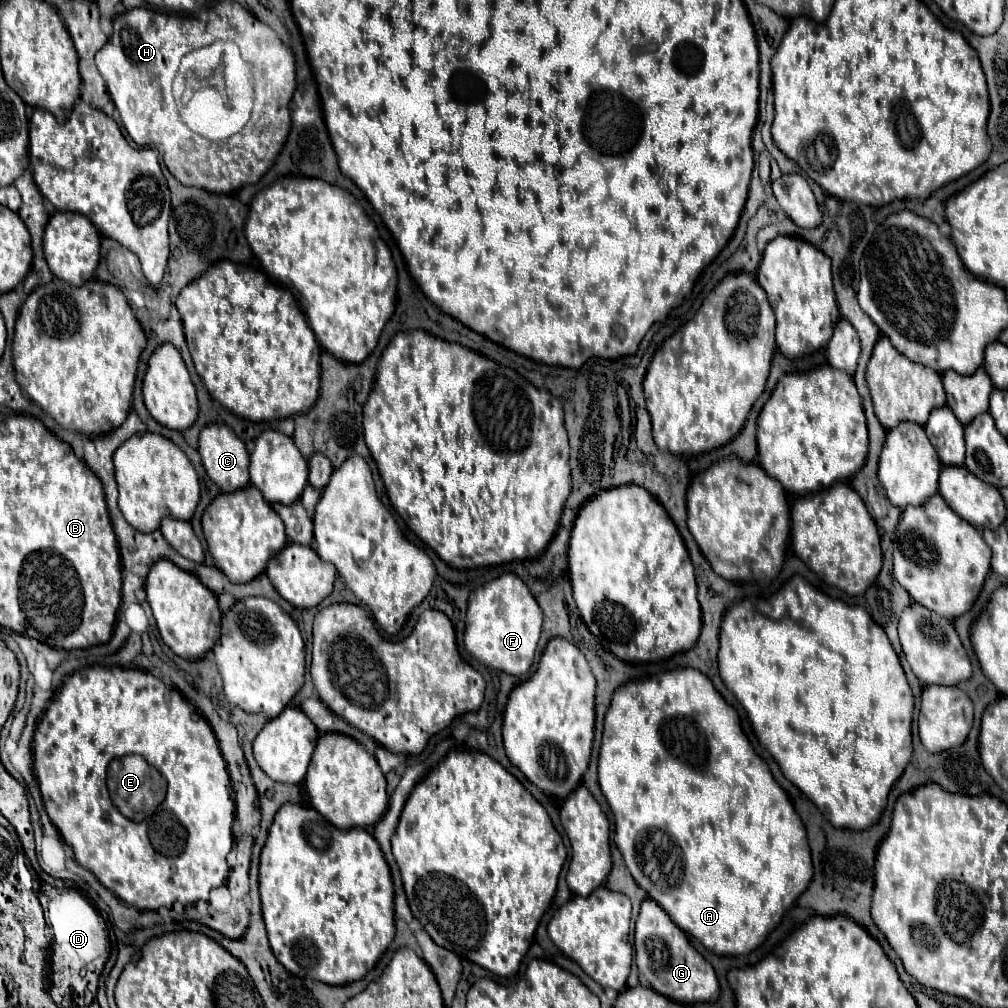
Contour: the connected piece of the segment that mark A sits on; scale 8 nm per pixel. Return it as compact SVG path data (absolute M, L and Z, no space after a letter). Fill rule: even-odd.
M676 668L674 672L668 672L656 680L638 680L638 682L630 680L614 692L612 704L604 718L598 780L602 794L614 814L616 846L632 878L648 892L648 896L654 902L658 902L670 914L670 918L678 924L678 928L682 928L688 936L692 936L704 948L708 948L718 956L750 954L752 950L756 950L812 880L812 858L806 842L806 830L800 816L796 814L793 803L786 796L786 792L778 786L778 782L772 778L762 758L758 758L756 752L752 750L748 738L740 728L740 720L734 708L730 708L724 702L724 698L716 692L710 680L702 676L702 672L698 672L696 668Z

